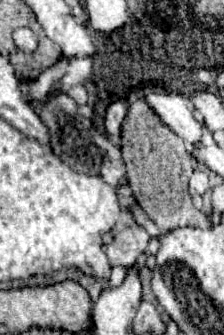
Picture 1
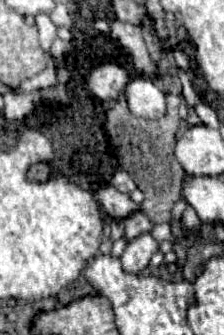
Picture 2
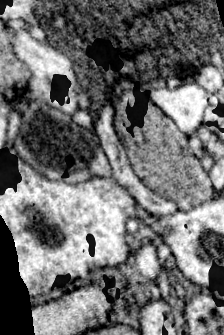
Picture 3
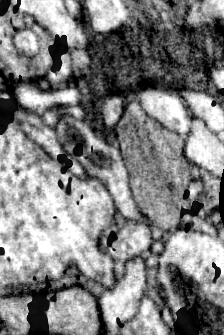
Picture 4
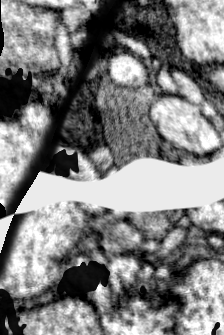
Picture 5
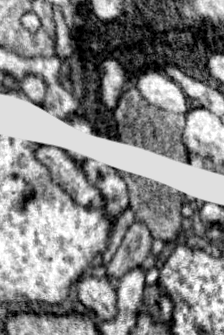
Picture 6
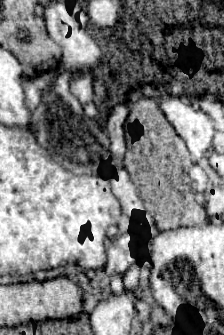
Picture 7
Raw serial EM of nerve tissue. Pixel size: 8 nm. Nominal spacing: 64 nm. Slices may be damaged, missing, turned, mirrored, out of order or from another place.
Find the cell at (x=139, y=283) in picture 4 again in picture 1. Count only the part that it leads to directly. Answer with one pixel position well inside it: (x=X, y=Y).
(x=113, y=314)

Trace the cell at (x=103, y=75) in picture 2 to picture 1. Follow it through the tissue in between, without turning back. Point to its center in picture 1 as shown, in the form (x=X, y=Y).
(x=115, y=113)

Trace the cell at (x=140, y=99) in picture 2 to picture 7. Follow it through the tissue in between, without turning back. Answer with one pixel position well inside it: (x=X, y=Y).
(x=198, y=131)

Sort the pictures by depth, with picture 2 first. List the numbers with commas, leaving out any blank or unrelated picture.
2, 5, 6, 4, 1, 7, 3

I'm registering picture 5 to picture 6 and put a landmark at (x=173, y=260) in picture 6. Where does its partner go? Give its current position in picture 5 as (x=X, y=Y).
(x=169, y=260)

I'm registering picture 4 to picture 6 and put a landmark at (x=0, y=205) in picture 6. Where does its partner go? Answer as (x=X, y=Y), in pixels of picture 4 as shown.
(x=3, y=188)

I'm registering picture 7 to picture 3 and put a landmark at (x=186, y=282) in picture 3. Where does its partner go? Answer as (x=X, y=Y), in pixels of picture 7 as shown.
(x=151, y=298)

